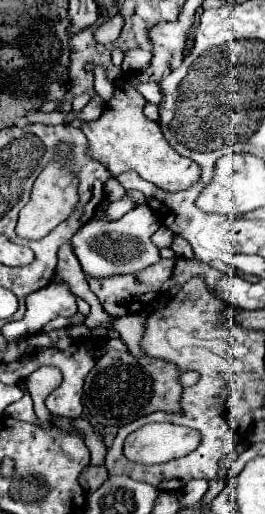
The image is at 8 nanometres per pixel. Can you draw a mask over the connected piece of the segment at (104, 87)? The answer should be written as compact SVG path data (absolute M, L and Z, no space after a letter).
M95 66L95 90L105 102L111 100L111 96L115 94L115 84L107 80L103 66Z

